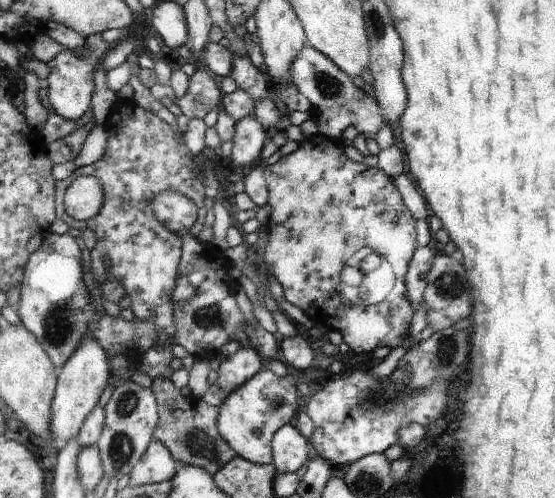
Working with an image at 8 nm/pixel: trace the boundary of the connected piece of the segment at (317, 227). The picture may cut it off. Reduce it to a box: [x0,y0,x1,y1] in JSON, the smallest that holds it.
[263,133,419,354]

